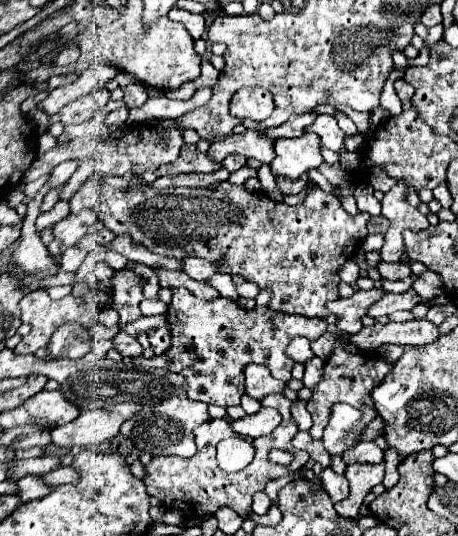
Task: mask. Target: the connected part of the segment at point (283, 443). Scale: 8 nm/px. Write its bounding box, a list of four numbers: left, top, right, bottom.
[144,418,308,519]

